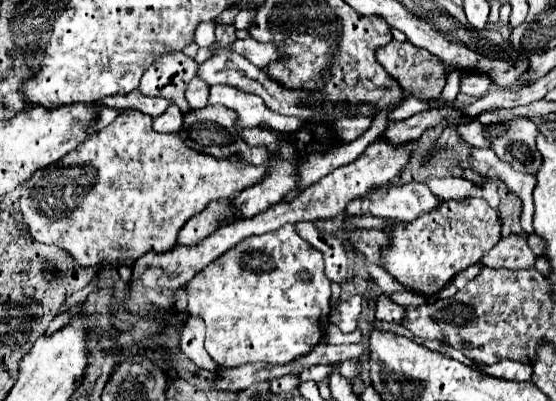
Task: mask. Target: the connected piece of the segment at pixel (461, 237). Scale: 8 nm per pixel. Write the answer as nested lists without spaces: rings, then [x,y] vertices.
[[[468,197],[468,199],[460,199],[460,201],[442,201],[438,205],[438,209],[434,209],[432,213],[426,213],[410,223],[396,223],[396,227],[388,227],[384,231],[392,237],[392,247],[386,249],[384,257],[382,257],[384,269],[392,277],[396,277],[402,285],[406,285],[410,291],[430,297],[430,295],[440,293],[452,281],[452,277],[456,273],[460,273],[468,265],[478,263],[498,243],[500,219],[498,219],[496,209],[492,209],[484,199]]]

